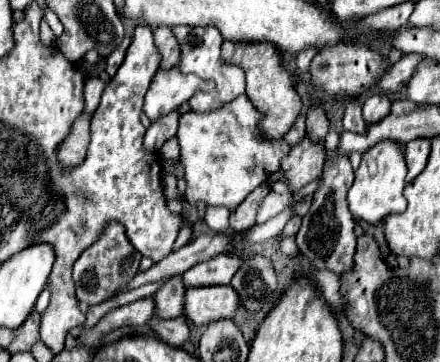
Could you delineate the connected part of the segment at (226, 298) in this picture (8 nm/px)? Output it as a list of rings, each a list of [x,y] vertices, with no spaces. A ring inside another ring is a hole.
[[[230,285],[190,287],[184,293],[184,315],[194,325],[208,325],[216,319],[234,319],[238,307],[238,295]]]

